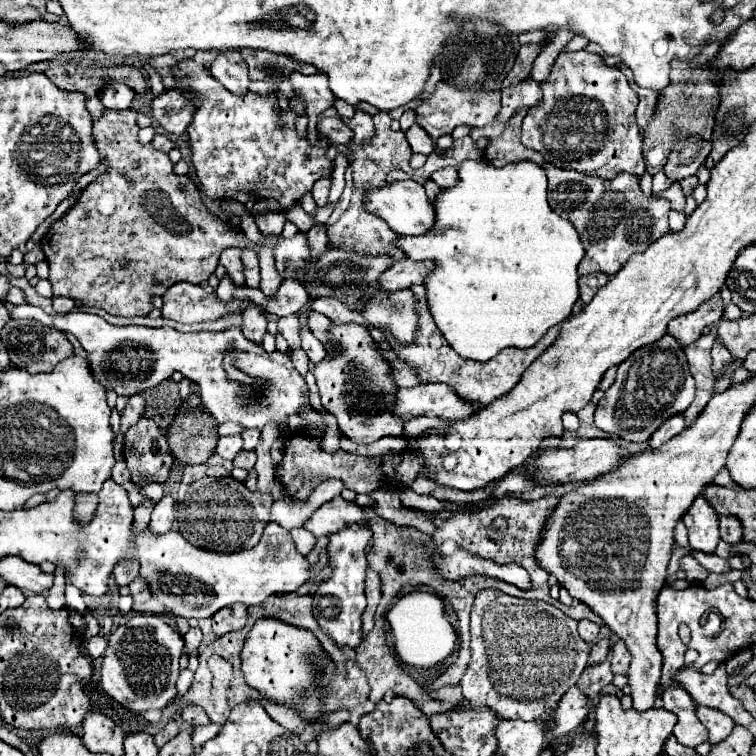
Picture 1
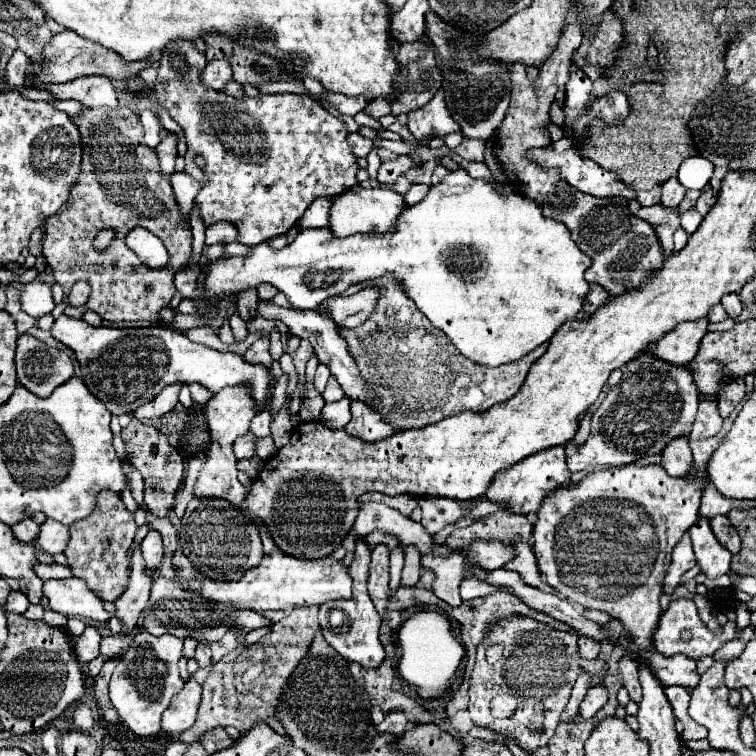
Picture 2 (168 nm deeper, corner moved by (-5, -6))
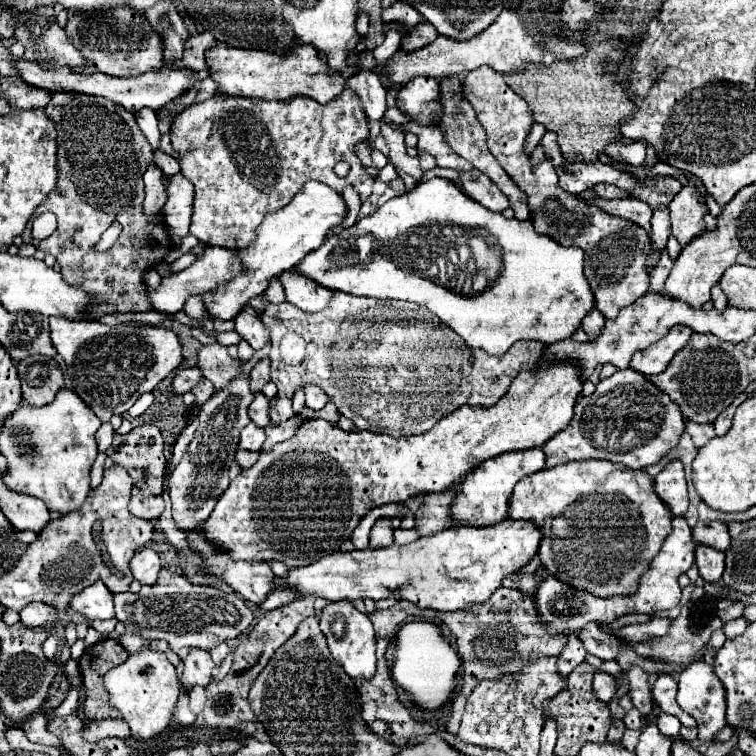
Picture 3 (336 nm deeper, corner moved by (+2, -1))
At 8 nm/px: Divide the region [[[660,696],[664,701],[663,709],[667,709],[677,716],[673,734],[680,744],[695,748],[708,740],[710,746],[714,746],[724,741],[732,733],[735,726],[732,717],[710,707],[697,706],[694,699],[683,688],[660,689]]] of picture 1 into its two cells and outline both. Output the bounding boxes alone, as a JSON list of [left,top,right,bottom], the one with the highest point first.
[[660,688,708,747],[697,706,735,746]]

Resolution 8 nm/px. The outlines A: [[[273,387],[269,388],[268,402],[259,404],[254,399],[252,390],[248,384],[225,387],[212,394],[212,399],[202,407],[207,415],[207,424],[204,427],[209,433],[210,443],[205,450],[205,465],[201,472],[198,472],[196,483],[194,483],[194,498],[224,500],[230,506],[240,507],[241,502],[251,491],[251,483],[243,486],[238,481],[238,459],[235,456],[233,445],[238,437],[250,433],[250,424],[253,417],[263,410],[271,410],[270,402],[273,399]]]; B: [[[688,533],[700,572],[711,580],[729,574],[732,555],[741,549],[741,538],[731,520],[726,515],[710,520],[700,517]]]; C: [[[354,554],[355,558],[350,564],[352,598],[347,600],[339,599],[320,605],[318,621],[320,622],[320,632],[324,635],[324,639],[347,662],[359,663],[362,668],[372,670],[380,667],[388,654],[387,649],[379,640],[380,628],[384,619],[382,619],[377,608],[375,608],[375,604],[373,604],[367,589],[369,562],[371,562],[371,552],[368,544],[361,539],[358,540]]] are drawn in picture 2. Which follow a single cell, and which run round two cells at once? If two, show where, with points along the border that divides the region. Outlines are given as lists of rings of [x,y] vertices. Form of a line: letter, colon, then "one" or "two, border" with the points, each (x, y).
A: one
B: two, border (709, 520), (708, 525), (712, 531), (711, 533), (732, 554)
C: one

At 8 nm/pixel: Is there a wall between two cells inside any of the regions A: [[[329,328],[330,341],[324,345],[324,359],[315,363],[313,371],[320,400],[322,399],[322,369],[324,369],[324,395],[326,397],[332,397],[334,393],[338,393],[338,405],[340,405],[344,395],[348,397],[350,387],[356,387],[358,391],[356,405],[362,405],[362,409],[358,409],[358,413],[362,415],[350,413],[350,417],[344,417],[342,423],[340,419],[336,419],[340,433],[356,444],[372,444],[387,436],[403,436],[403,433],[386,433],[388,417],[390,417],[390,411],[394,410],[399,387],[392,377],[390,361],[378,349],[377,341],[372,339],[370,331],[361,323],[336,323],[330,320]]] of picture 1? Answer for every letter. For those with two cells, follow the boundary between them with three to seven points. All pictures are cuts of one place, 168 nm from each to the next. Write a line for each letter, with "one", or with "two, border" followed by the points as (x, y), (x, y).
A: one

